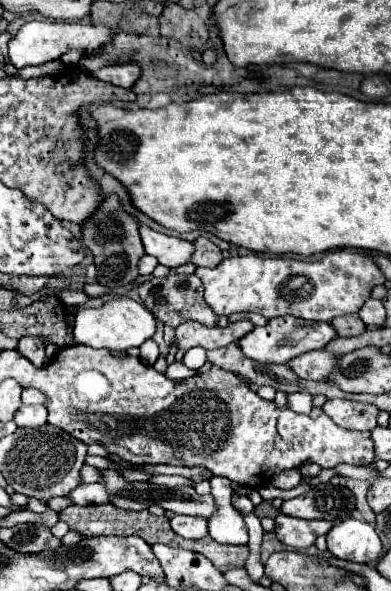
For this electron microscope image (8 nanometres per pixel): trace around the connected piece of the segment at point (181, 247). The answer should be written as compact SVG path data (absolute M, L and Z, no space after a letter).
M145 225L139 227L139 233L141 233L143 245L145 245L145 253L153 255L161 265L165 265L169 269L175 269L179 265L189 263L193 251L195 251L193 243L177 239L177 237L163 235L163 233L153 231Z

